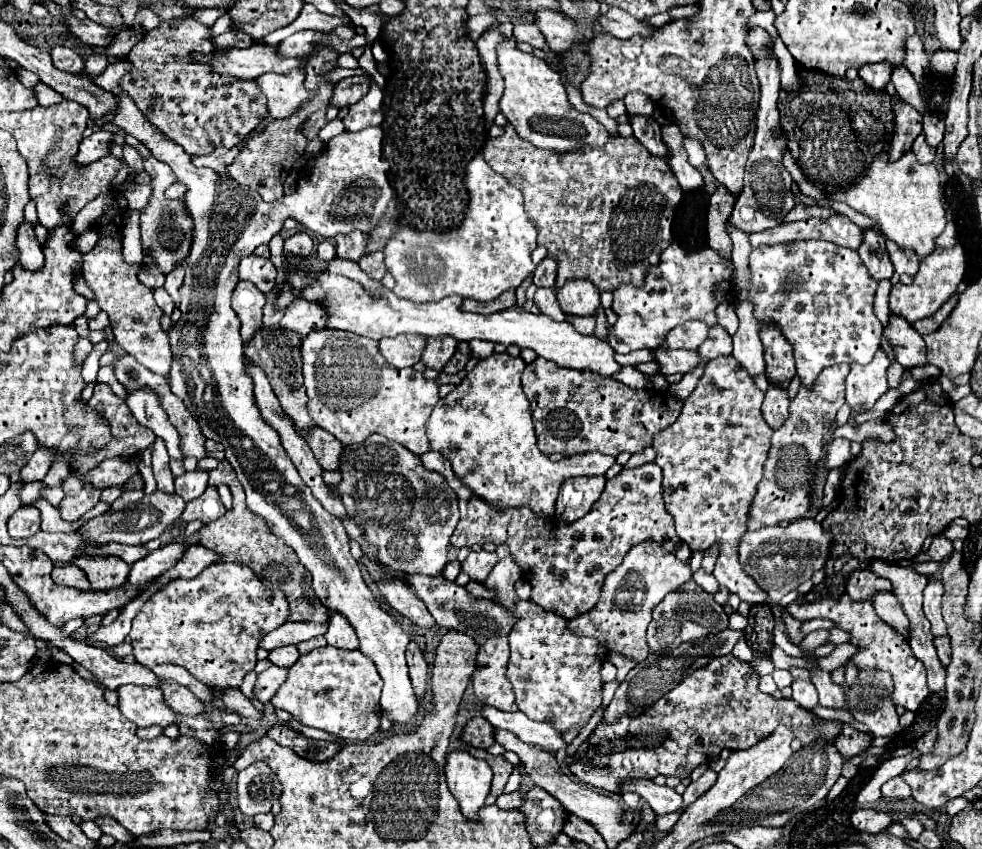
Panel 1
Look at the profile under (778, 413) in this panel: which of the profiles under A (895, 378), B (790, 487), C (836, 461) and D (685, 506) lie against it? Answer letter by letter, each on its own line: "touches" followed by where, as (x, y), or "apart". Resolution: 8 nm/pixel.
A: apart
B: touches (786, 419)
C: apart
D: touches (762, 414)

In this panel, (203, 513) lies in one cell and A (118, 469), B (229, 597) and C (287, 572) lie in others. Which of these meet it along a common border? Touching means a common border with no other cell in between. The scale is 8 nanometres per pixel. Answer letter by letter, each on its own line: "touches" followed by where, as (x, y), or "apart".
A: apart
B: apart
C: touches (216, 519)

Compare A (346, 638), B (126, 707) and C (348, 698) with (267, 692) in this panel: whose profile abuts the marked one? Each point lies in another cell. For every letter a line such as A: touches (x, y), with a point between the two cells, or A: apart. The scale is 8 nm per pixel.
A: apart
B: apart
C: touches (281, 686)

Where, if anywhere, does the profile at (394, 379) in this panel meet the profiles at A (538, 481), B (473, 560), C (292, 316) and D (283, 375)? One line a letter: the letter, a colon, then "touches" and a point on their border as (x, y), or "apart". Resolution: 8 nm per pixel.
A: touches (427, 420)
B: apart
C: touches (313, 330)
D: touches (303, 383)

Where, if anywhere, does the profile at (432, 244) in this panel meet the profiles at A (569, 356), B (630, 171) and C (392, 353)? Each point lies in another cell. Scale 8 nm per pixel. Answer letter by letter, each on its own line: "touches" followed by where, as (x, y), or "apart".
A: touches (427, 301)
B: touches (515, 187)
C: apart

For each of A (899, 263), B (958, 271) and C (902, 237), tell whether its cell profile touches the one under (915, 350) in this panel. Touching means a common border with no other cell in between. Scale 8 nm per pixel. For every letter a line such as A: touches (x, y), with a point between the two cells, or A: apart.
A: apart
B: touches (902, 318)
C: apart

